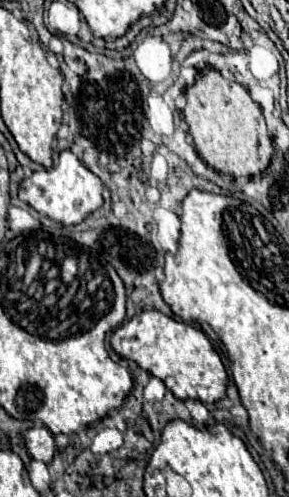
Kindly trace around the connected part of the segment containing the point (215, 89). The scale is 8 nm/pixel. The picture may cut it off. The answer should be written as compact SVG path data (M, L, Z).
M206 67L196 83L186 89L186 105L182 109L188 133L200 157L218 173L232 177L252 177L262 173L272 159L272 139L266 129L260 105L252 101L248 89L236 81L224 79L220 71Z

